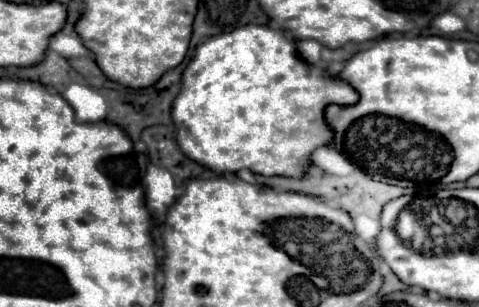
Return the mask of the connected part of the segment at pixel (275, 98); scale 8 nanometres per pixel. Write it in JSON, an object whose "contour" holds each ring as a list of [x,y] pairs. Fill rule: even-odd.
{"contour":[[[248,25],[248,27],[236,27],[236,31],[224,33],[224,35],[214,35],[212,39],[206,39],[204,43],[200,43],[194,51],[192,61],[186,65],[186,69],[182,71],[182,89],[178,93],[178,97],[172,103],[172,121],[176,125],[176,143],[182,149],[182,153],[186,157],[190,157],[192,161],[200,163],[202,167],[208,167],[216,173],[222,171],[230,171],[236,173],[240,169],[250,169],[256,175],[284,175],[284,177],[302,177],[304,167],[310,163],[310,155],[316,147],[320,145],[332,145],[332,131],[328,129],[326,121],[324,121],[324,107],[328,103],[338,103],[338,105],[354,105],[358,101],[358,93],[344,83],[338,77],[330,77],[326,75],[326,71],[312,67],[308,63],[304,63],[294,47],[294,41],[280,29],[270,29],[266,25]]]}

